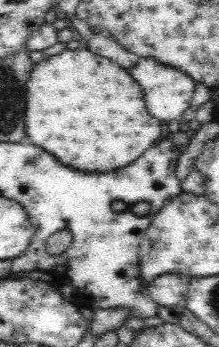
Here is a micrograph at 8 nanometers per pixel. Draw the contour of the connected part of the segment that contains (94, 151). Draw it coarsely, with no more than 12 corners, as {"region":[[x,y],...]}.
{"region":[[86,48],[36,63],[29,140],[111,172],[161,136],[139,84]]}

